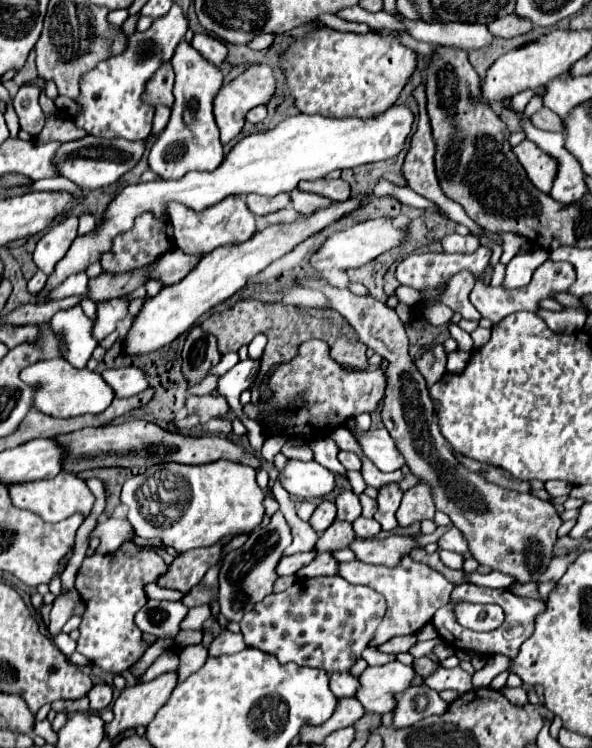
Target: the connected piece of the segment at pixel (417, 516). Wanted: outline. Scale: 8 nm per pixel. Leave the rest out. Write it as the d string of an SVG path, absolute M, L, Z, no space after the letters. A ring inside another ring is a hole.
M418 483L416 487L404 493L396 519L400 527L408 527L424 519L434 519L434 513L436 513L436 505L432 501L432 487L428 483Z

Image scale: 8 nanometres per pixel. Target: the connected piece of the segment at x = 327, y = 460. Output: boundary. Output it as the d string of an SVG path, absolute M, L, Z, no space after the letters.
M331 438L312 439L309 446L313 451L315 461L334 473L346 476L346 469L337 458L340 449Z

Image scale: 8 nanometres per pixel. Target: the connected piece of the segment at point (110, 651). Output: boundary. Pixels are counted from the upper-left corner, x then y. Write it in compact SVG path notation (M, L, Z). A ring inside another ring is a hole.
M120 551L106 555L94 553L92 557L86 557L82 567L78 569L74 583L86 605L84 623L78 639L78 653L86 655L102 671L114 675L130 669L130 665L134 665L146 651L146 645L142 643L142 633L140 629L136 629L134 615L148 601L144 585L156 583L162 573L166 573L166 563L154 551L142 551L134 557L126 557Z

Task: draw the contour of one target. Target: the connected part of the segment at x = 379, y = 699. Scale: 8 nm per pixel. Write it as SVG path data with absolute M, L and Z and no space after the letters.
M390 661L380 667L368 667L360 675L360 689L356 693L356 699L368 713L384 715L396 707L396 693L408 689L414 679L414 667L402 665L400 661Z

